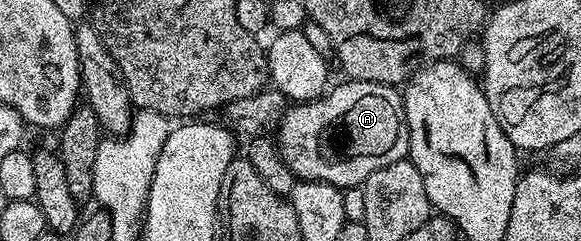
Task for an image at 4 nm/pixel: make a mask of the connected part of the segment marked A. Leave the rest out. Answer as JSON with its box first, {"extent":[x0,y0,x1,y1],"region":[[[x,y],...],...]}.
{"extent":[276,79,410,191],"region":[[[346,79],[343,82],[343,85],[335,89],[333,86],[314,101],[291,104],[276,125],[276,144],[284,163],[288,163],[295,178],[323,181],[346,191],[349,185],[361,186],[368,175],[372,175],[372,171],[380,171],[380,167],[388,167],[388,163],[403,160],[410,152],[410,132],[402,106],[402,93],[395,86],[381,85],[378,81]]]}

